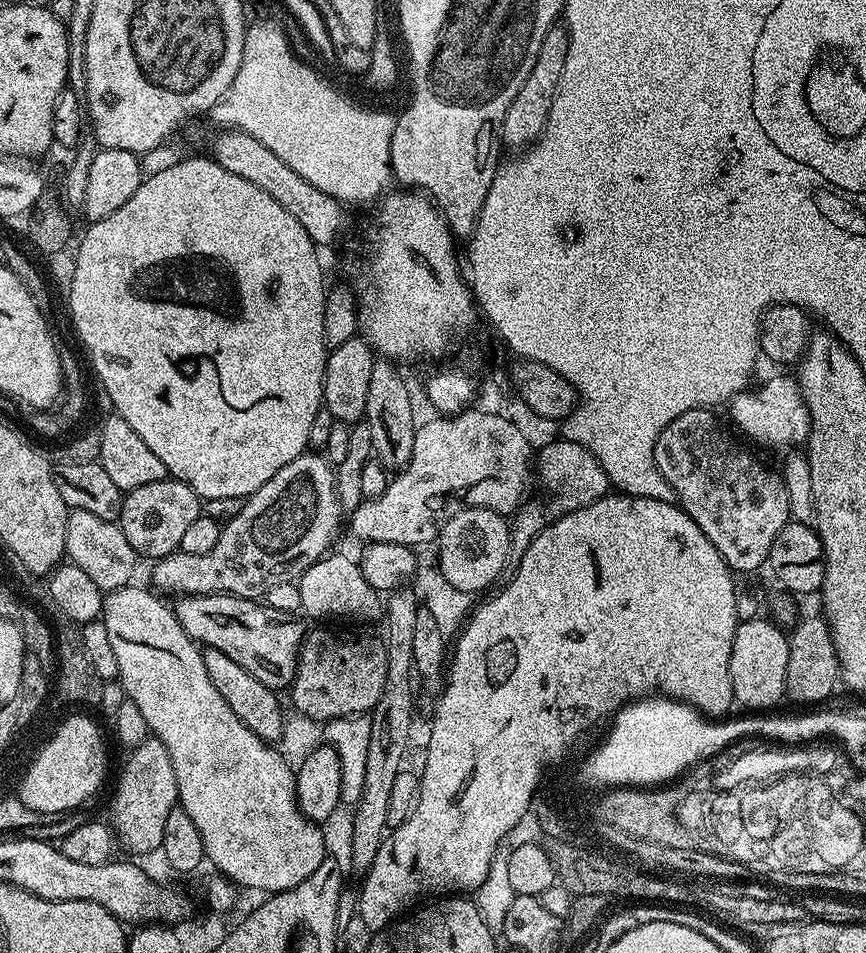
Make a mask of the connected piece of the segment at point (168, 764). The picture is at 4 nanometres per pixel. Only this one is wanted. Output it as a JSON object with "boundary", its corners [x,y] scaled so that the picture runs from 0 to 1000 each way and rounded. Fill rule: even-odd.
{"boundary":[[[172,774],[165,776],[157,785],[147,790],[148,799],[143,802],[143,807],[139,810],[139,820],[134,823],[134,832],[129,835],[129,852],[134,855],[132,872],[137,885],[143,886],[156,896],[171,895],[182,892],[187,888],[187,874],[192,871],[192,857],[196,850],[204,847],[206,825],[201,816],[201,800],[196,795],[196,787],[185,776]]]}

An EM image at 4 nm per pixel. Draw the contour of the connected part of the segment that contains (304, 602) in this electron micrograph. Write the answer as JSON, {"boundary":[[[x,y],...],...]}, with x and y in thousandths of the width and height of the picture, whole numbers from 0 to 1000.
{"boundary":[[[375,582],[374,587],[363,590],[352,600],[346,601],[346,634],[351,637],[352,647],[361,646],[370,653],[373,646],[408,646],[411,651],[430,651],[441,642],[441,630],[423,611],[415,591],[402,583]]]}

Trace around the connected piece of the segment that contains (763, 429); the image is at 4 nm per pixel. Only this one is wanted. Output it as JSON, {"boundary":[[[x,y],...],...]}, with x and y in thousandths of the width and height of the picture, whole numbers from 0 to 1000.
{"boundary":[[[891,395],[879,407],[870,411],[856,409],[845,417],[845,441],[870,462],[882,470],[905,470],[915,472],[927,467],[933,460],[938,444],[931,422],[918,398],[910,395]]]}

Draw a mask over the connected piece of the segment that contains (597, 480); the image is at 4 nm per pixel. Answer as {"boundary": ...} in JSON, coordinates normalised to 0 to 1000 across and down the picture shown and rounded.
{"boundary":[[[655,460],[637,462],[628,471],[620,473],[617,478],[617,495],[621,501],[621,508],[634,516],[625,529],[606,528],[590,542],[589,573],[587,574],[587,592],[599,592],[603,581],[626,560],[626,556],[642,546],[648,546],[654,539],[663,535],[672,535],[672,531],[681,531],[681,527],[691,527],[703,519],[704,509],[702,498],[691,485],[688,478],[679,470],[667,468],[667,464]]]}

